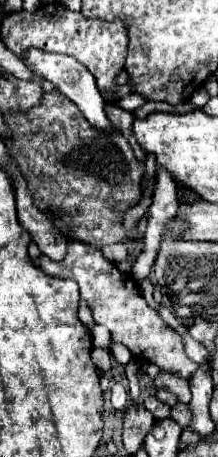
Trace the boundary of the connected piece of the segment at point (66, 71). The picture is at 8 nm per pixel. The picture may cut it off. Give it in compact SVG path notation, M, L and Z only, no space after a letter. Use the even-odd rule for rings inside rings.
M30 51L26 65L32 71L38 71L42 77L46 77L48 81L52 81L60 93L64 93L72 103L78 105L78 109L82 111L82 115L100 131L110 131L114 135L120 135L120 131L116 131L116 127L112 127L112 123L106 117L106 101L102 97L102 93L96 87L96 79L94 75L90 75L90 71L86 71L86 67L82 67L82 63L78 63L74 57L68 55L58 55L58 53L44 53L44 51Z

